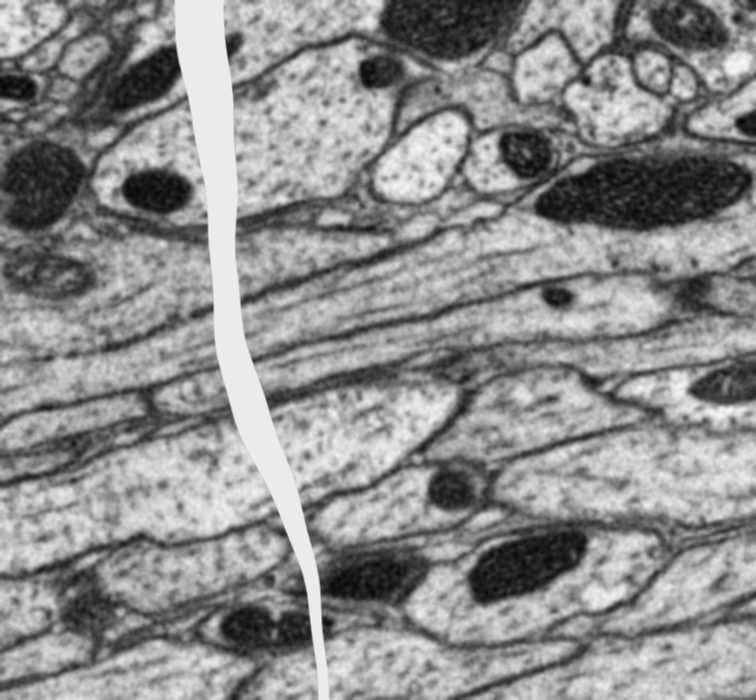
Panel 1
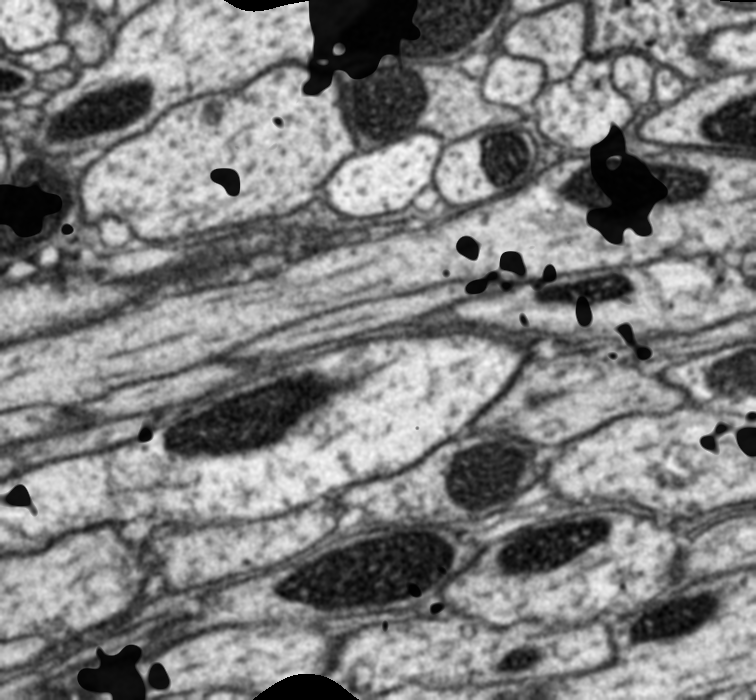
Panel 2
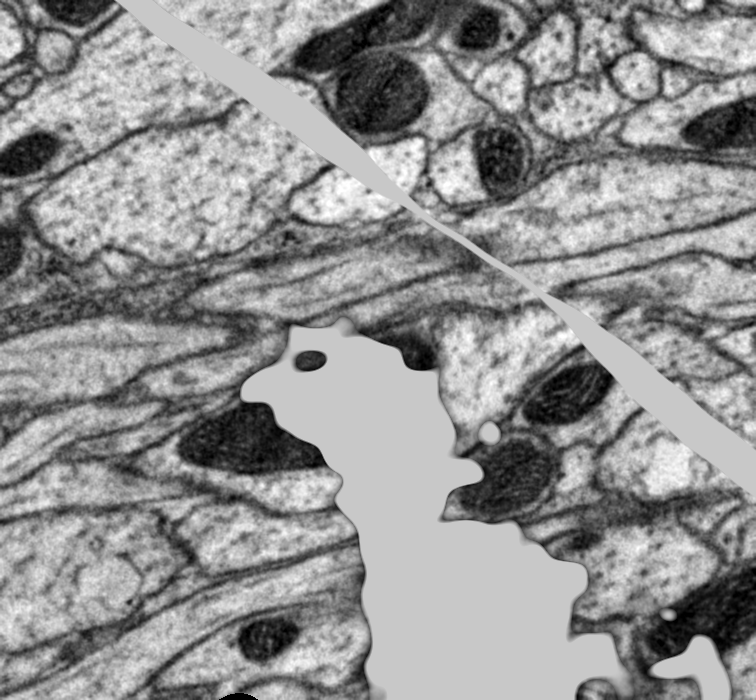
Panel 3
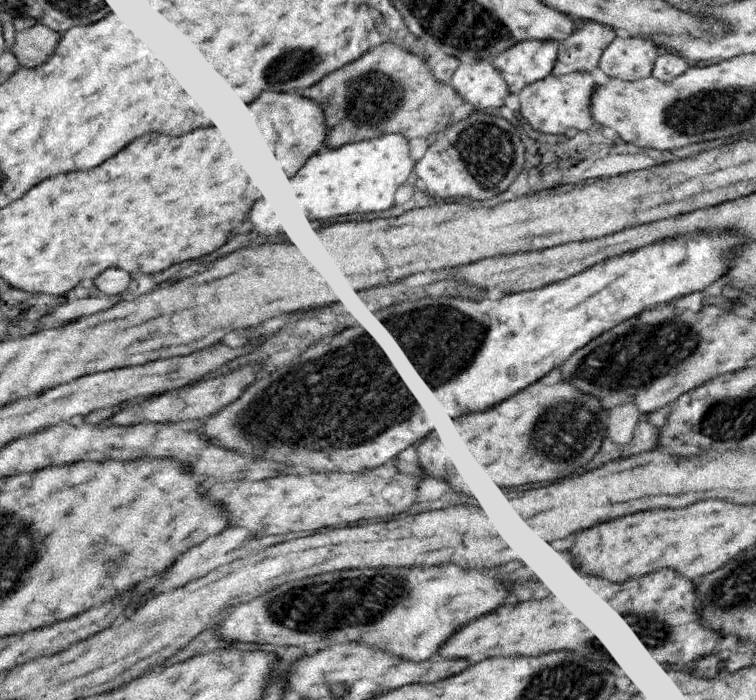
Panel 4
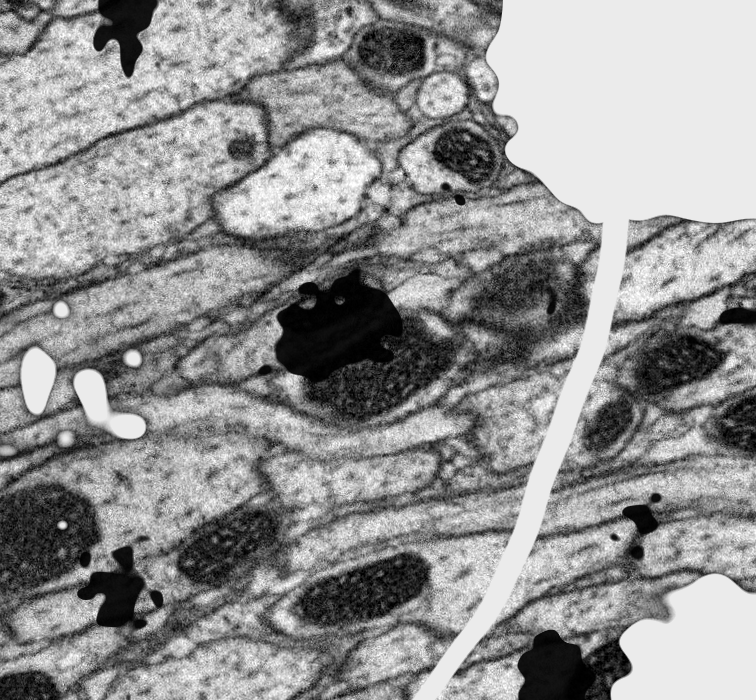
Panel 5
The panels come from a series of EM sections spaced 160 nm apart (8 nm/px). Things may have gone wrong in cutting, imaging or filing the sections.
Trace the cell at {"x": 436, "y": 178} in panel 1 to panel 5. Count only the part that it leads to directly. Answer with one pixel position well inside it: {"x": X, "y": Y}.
{"x": 321, "y": 178}

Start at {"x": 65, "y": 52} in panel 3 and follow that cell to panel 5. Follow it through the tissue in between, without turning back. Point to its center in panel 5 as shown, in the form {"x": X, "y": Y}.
{"x": 11, "y": 35}

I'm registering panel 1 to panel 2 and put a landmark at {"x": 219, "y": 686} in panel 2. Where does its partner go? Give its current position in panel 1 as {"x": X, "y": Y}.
{"x": 215, "y": 687}

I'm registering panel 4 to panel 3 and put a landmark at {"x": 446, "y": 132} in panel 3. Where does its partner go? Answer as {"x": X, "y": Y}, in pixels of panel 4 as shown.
{"x": 444, "y": 128}

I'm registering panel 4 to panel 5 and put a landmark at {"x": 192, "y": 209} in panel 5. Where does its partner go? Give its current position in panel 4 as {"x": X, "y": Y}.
{"x": 184, "y": 229}

